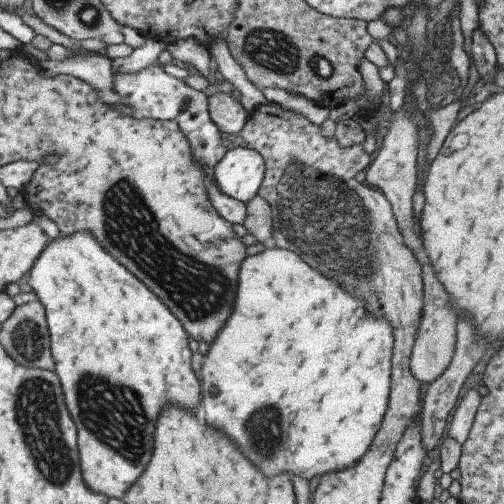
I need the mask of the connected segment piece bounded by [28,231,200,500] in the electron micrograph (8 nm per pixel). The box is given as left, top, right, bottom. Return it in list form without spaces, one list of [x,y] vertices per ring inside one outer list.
[[[87,232],[58,236],[47,243],[29,269],[28,284],[44,308],[55,374],[61,382],[69,416],[77,428],[83,482],[91,492],[120,500],[149,462],[151,432],[161,408],[173,404],[193,414],[197,410],[200,384],[191,371],[188,335],[157,296],[103,252]]]

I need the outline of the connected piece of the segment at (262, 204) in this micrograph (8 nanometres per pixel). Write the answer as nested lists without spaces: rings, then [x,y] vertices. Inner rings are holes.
[[[253,195],[246,203],[246,215],[242,225],[257,242],[270,245],[272,220],[270,206],[259,195]]]

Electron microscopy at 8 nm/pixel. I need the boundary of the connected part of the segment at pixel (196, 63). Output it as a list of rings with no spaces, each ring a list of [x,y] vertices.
[[[192,38],[165,43],[163,50],[166,50],[175,62],[192,66],[201,76],[207,76],[209,72],[207,47],[197,44]]]

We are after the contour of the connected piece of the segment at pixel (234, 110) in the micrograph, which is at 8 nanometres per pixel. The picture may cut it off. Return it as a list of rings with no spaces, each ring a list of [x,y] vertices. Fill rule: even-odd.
[[[215,94],[207,97],[208,113],[219,132],[235,134],[240,132],[248,114],[229,94]]]

